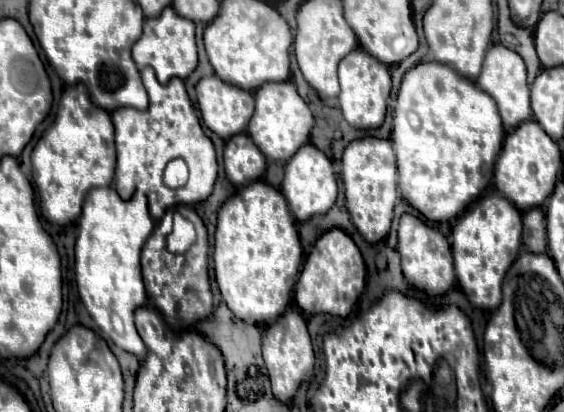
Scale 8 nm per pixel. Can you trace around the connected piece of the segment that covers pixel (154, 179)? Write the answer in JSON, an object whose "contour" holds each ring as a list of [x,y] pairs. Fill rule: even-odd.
{"contour":[[[151,67],[141,71],[143,85],[149,95],[147,111],[139,113],[135,109],[121,107],[111,113],[111,121],[115,127],[115,147],[117,147],[117,171],[115,171],[115,189],[121,199],[129,201],[135,191],[143,191],[149,203],[149,215],[153,221],[161,221],[161,217],[177,207],[177,205],[193,205],[205,201],[215,185],[217,179],[217,157],[215,147],[205,135],[199,117],[189,101],[185,85],[181,79],[171,79],[167,85],[157,83]],[[181,157],[189,165],[189,179],[183,187],[171,189],[163,183],[163,169],[165,165]]]}

